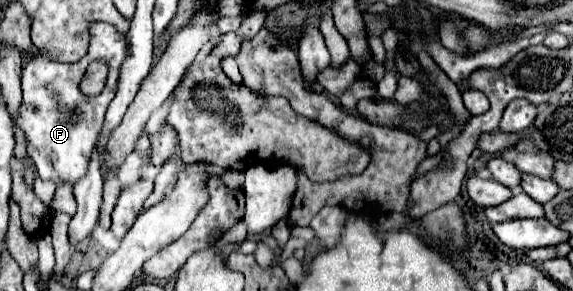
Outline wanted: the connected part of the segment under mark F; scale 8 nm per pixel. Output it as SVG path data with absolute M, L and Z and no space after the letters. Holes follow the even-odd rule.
M93 22L89 30L91 30L91 44L85 58L81 58L75 64L61 64L49 60L47 52L39 52L29 60L21 76L23 106L21 106L19 126L27 136L29 154L37 166L39 178L53 180L55 184L61 182L75 184L87 174L89 158L99 138L105 110L115 96L117 76L121 60L125 56L125 36L121 36L113 26ZM95 60L107 64L109 68L107 84L99 96L85 96L79 90L79 82L85 76L87 66Z

